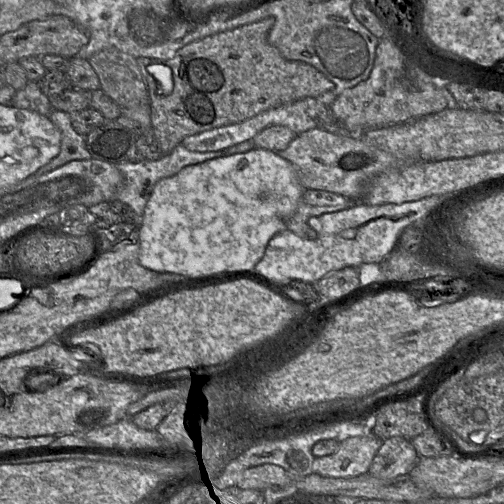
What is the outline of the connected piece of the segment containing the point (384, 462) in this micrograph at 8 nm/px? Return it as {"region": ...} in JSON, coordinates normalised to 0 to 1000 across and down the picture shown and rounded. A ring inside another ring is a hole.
{"region":[[[776,867],[760,873],[730,938],[754,950],[802,946],[812,942],[829,913],[831,903],[815,873]]]}

